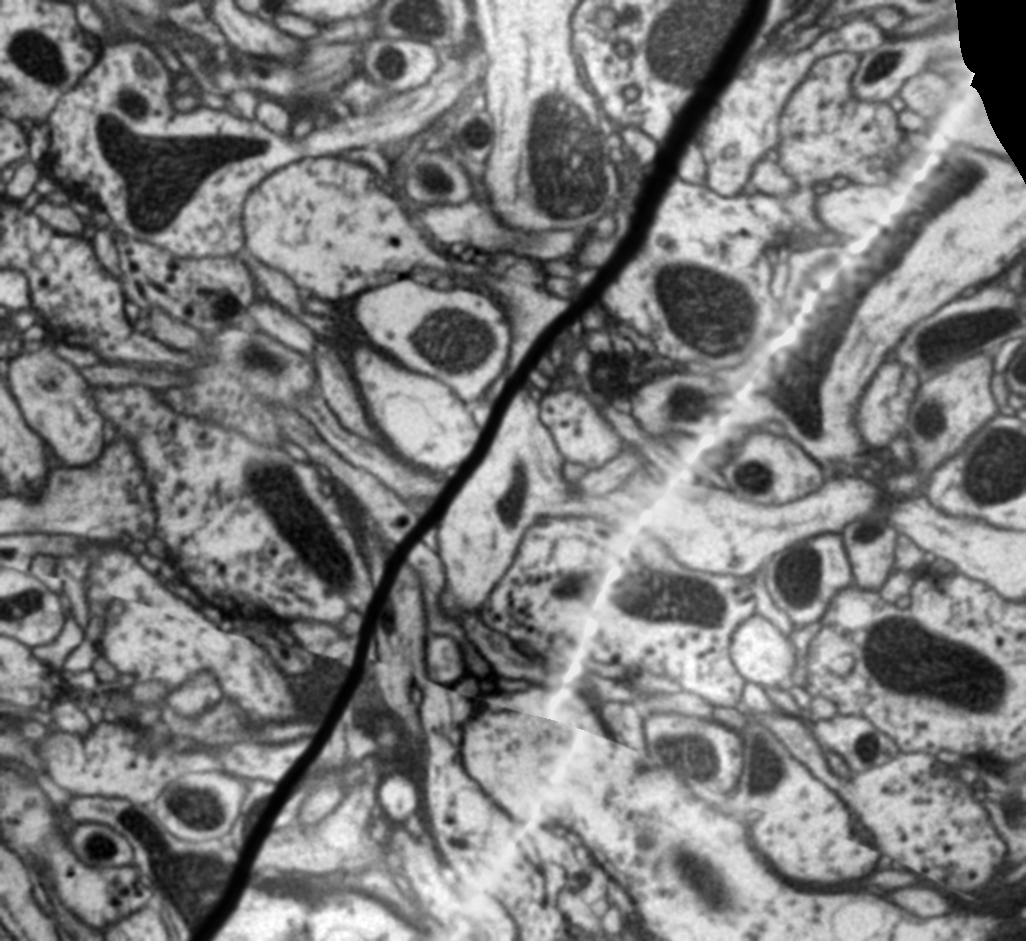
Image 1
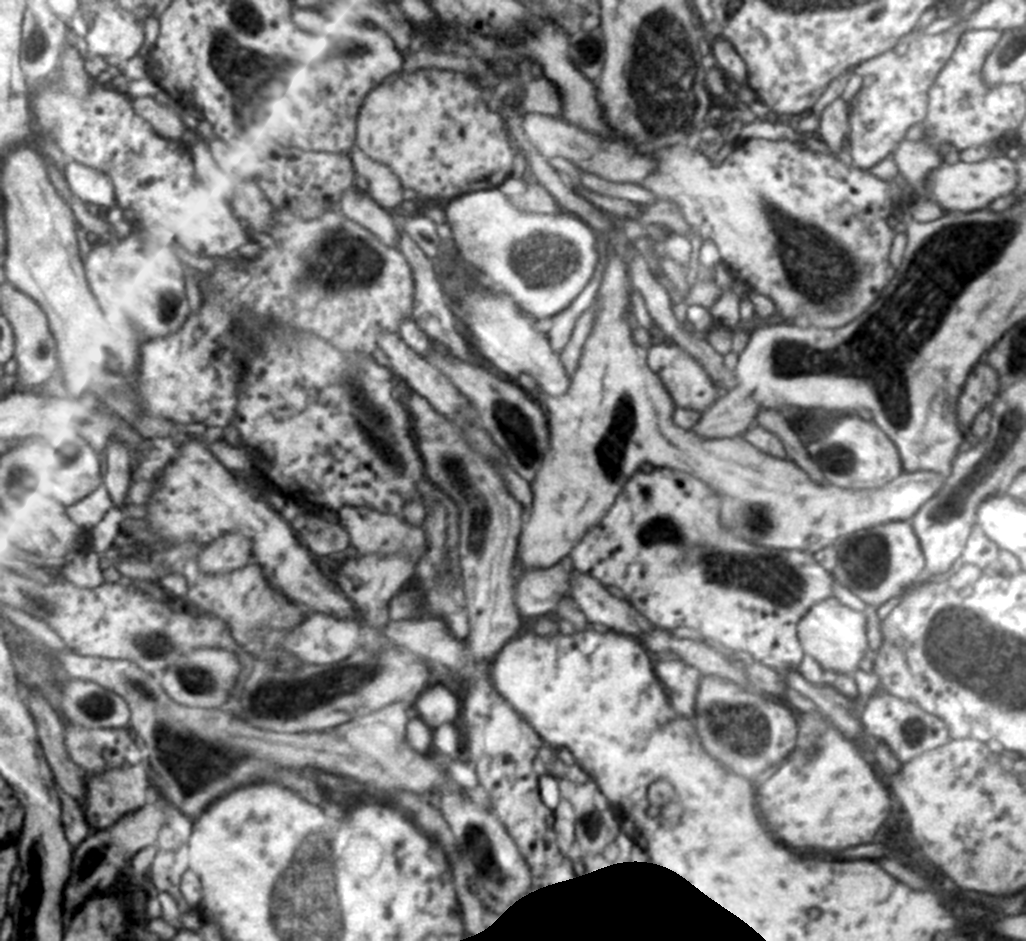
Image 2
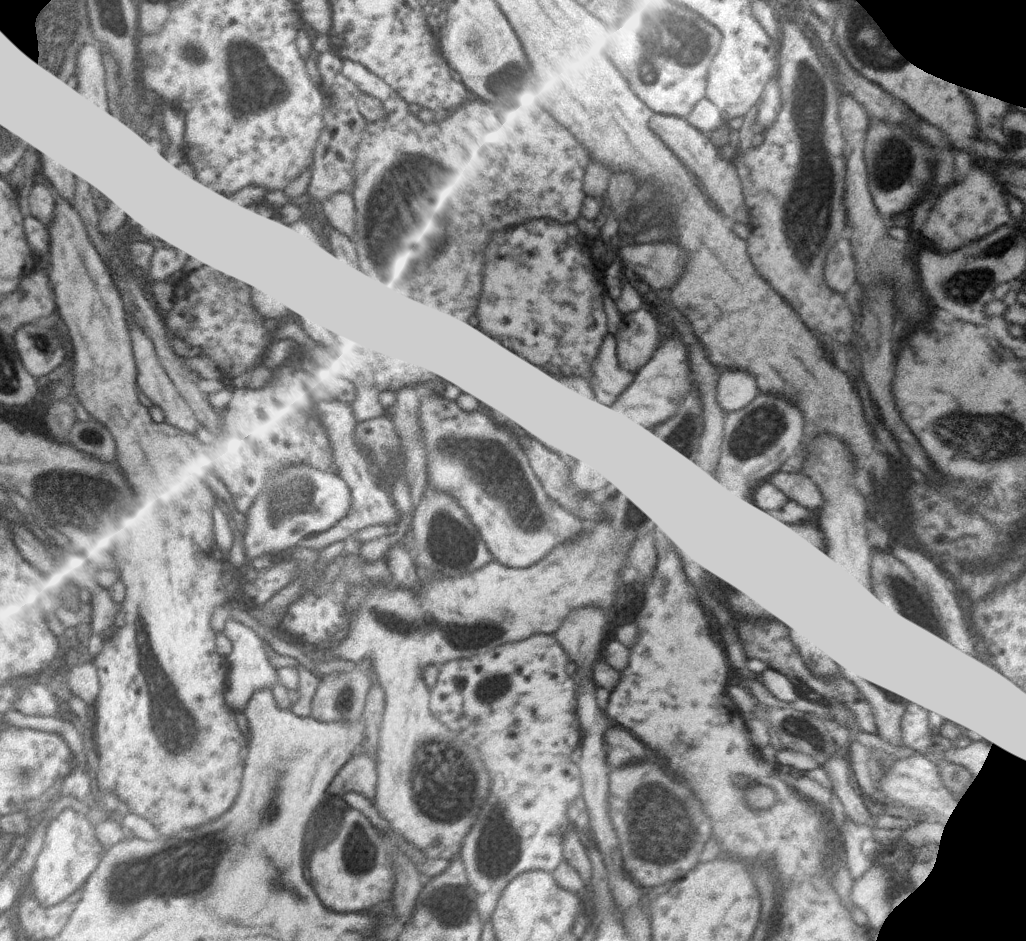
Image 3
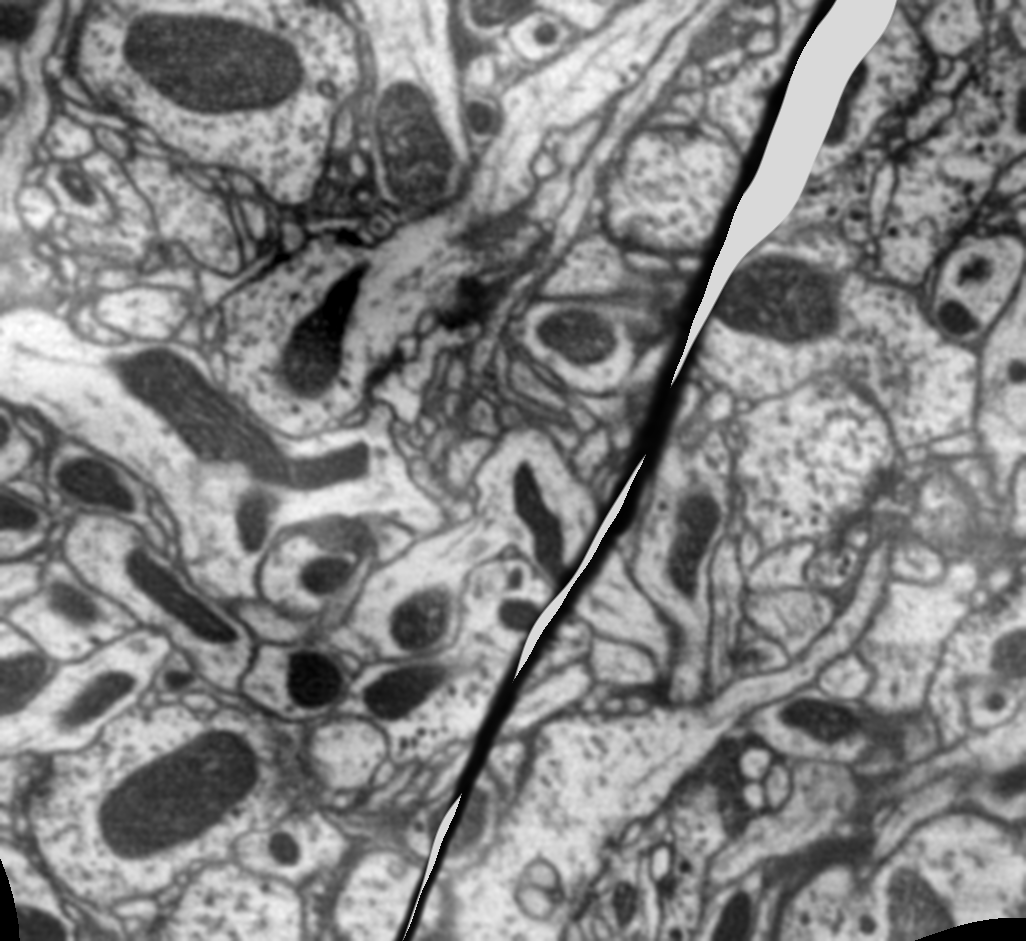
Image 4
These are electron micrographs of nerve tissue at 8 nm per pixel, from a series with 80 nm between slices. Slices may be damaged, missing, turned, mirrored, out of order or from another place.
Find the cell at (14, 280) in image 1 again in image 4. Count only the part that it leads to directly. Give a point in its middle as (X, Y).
(1012, 180)

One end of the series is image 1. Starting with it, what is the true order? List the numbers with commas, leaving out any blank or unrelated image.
1, 2, 4, 3

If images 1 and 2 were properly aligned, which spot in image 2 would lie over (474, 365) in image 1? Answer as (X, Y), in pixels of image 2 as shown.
(556, 279)

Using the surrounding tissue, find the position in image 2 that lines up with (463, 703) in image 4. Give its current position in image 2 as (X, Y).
(724, 607)

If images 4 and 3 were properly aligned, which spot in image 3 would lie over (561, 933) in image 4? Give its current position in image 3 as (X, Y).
(800, 790)

